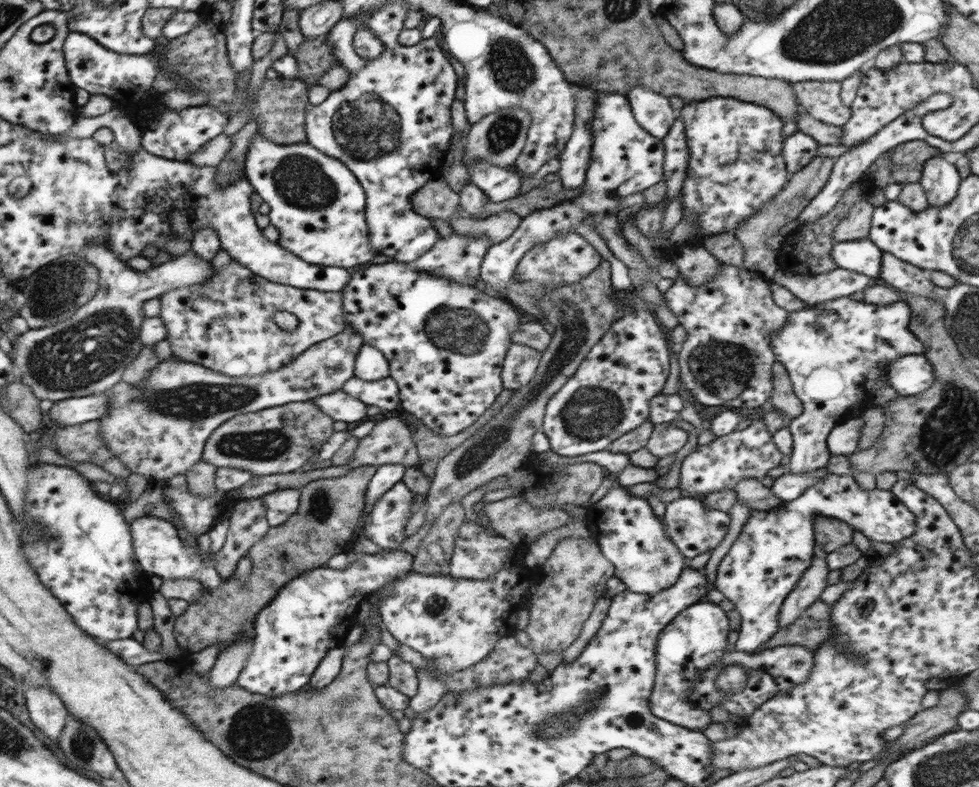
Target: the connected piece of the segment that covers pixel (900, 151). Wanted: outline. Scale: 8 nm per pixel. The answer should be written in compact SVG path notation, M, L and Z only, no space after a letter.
M911 140L894 147L891 176L895 183L919 183L924 163L943 152L923 140Z

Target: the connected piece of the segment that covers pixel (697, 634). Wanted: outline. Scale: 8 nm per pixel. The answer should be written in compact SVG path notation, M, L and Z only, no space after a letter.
M708 600L695 602L674 617L659 634L656 644L656 680L649 698L652 715L676 726L700 732L712 724L711 712L694 705L691 695L694 692L694 680L706 672L710 665L718 665L724 654L731 651L728 642L730 631L727 612L719 604Z

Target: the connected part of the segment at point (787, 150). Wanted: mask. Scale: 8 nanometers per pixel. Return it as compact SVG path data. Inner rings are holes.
M796 131L785 138L783 146L783 157L789 174L802 171L817 155L819 147L812 137L803 132Z

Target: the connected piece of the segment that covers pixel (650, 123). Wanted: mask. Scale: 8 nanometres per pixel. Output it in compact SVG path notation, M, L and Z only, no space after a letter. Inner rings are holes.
M632 86L626 97L631 104L635 119L644 130L660 139L663 139L669 133L678 117L678 111L670 107L669 97L662 96L645 86Z

